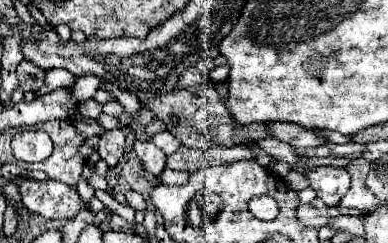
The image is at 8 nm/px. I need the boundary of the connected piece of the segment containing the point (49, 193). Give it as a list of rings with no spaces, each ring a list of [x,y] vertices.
[[[23,180],[19,182],[23,206],[45,218],[75,218],[81,210],[89,210],[75,188],[57,180]]]

